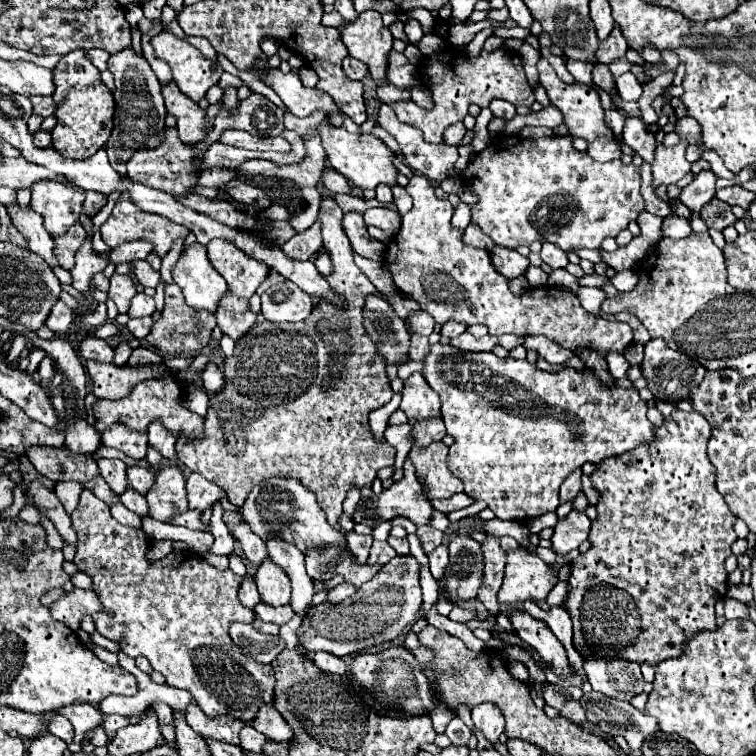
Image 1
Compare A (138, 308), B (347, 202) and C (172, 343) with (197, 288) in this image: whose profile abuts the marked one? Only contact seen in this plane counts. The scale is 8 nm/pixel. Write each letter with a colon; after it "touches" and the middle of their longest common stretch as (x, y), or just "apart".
A: apart
B: apart
C: touches (188, 303)

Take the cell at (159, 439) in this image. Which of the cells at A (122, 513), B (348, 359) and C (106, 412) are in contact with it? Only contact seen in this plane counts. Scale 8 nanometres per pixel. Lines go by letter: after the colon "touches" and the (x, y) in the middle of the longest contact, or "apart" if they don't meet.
A: apart
B: touches (175, 448)
C: touches (162, 425)

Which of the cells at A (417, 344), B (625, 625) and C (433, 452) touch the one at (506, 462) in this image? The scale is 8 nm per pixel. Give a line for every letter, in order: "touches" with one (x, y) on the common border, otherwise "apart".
A: touches (426, 352)
B: touches (629, 449)
C: touches (453, 471)

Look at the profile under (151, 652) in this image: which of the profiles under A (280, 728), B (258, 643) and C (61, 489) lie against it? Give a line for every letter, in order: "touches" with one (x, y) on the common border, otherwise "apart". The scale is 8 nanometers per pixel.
A: touches (258, 710)
B: touches (238, 646)
C: touches (78, 502)

